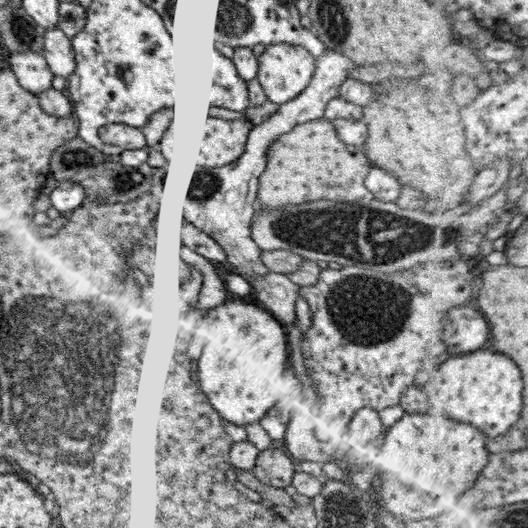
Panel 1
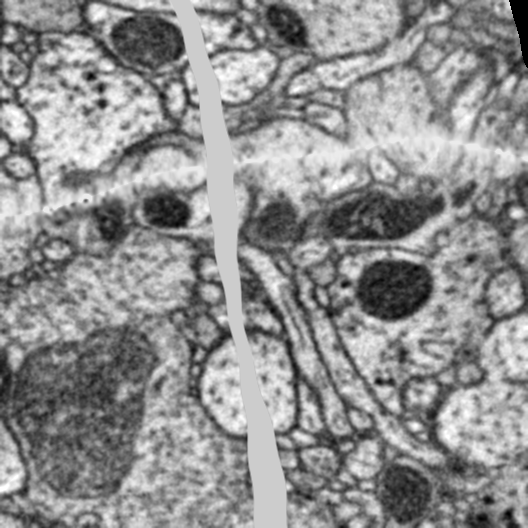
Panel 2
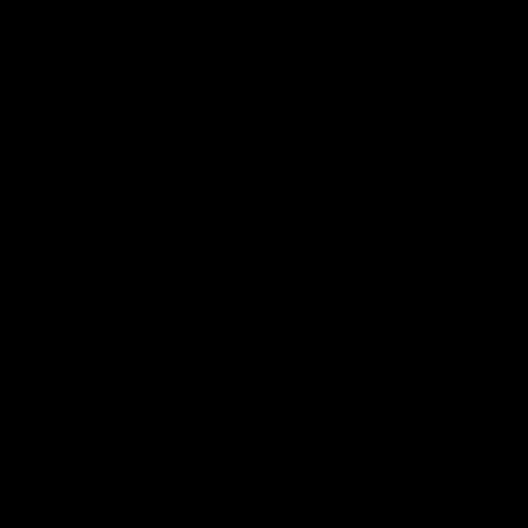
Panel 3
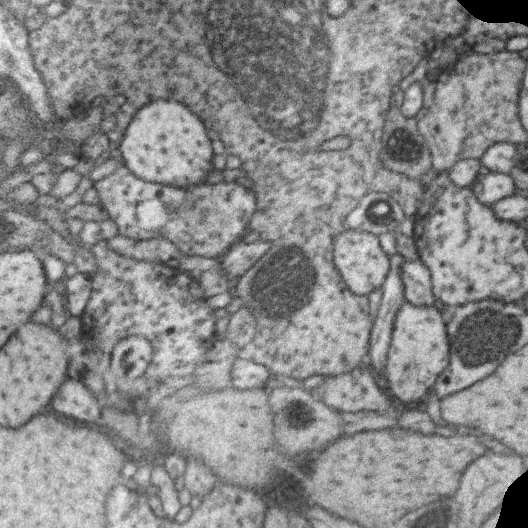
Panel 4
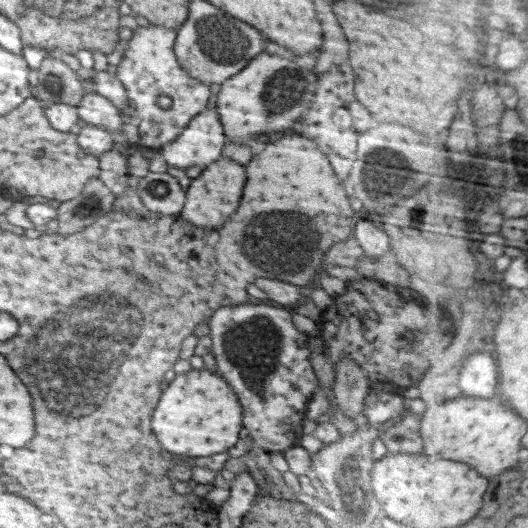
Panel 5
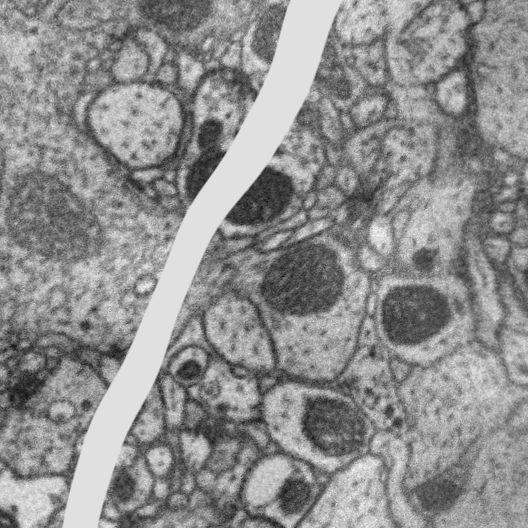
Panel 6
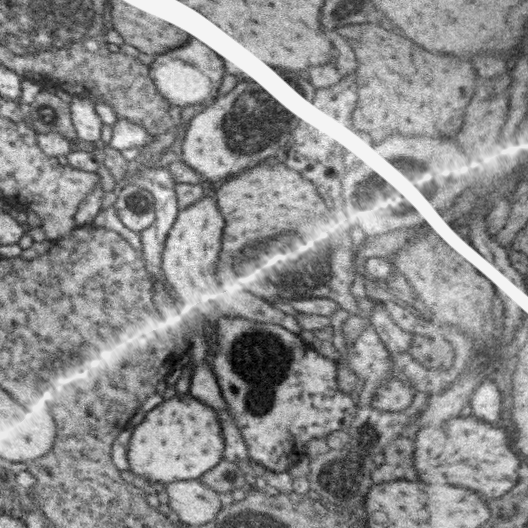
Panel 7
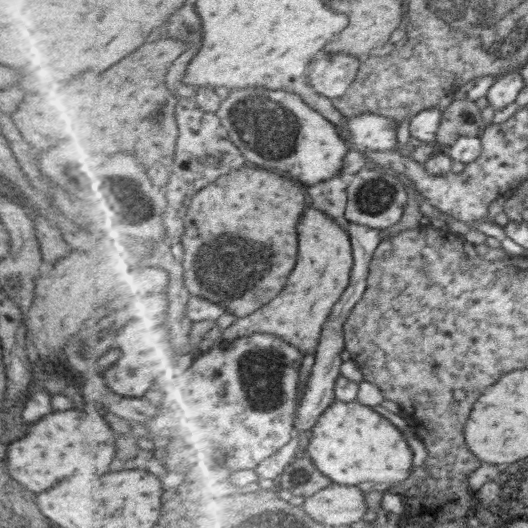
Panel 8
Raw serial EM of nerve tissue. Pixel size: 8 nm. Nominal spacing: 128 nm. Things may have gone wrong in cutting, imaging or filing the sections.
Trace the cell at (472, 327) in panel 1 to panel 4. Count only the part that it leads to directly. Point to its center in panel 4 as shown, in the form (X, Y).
(72, 401)

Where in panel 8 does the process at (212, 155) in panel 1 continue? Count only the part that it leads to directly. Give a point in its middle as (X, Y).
(322, 273)

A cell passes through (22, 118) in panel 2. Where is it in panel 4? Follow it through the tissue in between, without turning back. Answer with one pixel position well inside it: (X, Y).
(495, 185)

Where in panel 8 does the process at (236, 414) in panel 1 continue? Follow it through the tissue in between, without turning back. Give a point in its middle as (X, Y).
(353, 445)

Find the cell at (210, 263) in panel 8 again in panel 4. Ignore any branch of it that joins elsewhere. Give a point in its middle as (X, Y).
(276, 85)

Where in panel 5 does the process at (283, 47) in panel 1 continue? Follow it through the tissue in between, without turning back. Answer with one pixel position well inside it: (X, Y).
(269, 94)

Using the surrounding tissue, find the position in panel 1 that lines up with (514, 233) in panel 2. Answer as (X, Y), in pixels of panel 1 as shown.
(491, 284)

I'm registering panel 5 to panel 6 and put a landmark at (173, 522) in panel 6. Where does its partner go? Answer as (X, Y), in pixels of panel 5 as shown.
(94, 50)

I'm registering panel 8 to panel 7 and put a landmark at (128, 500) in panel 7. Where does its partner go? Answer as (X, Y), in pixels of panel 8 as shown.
(399, 499)

